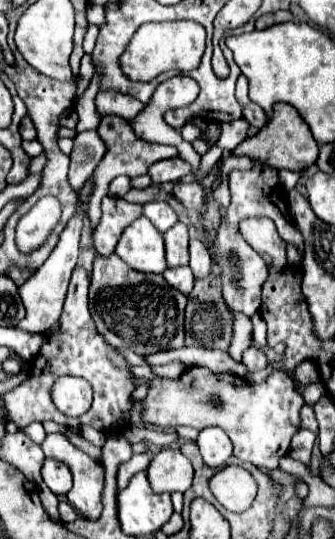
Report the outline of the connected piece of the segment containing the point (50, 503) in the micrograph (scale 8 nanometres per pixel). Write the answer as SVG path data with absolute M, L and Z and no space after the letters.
M45 483L39 485L39 497L41 497L41 503L47 509L47 513L53 519L59 519L59 513L57 513L57 495L53 491L49 491L49 487Z

